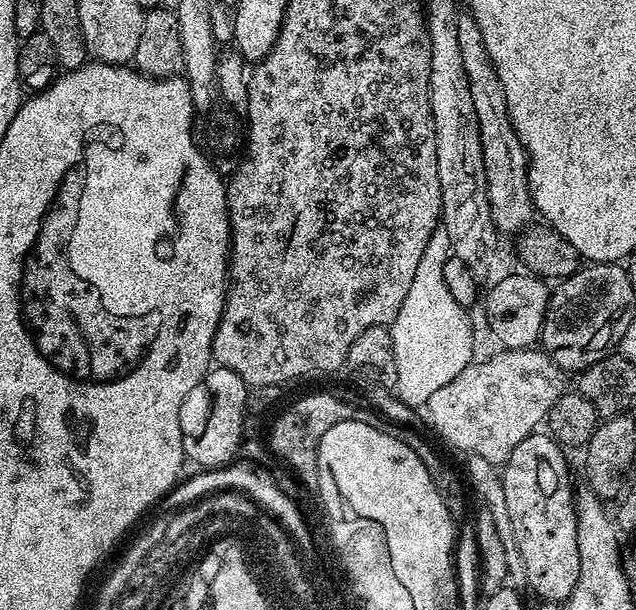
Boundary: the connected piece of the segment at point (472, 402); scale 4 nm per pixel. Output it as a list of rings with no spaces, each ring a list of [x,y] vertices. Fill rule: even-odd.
[[[534,346],[498,350],[491,360],[478,362],[471,362],[457,378],[432,394],[428,410],[435,430],[452,447],[479,456],[482,459],[479,461],[487,465],[498,466],[509,458],[512,450],[520,446],[520,442],[524,442],[524,438],[531,436],[538,423],[541,425],[547,419],[553,404],[567,391],[567,377],[561,368],[556,367],[550,356]]]

